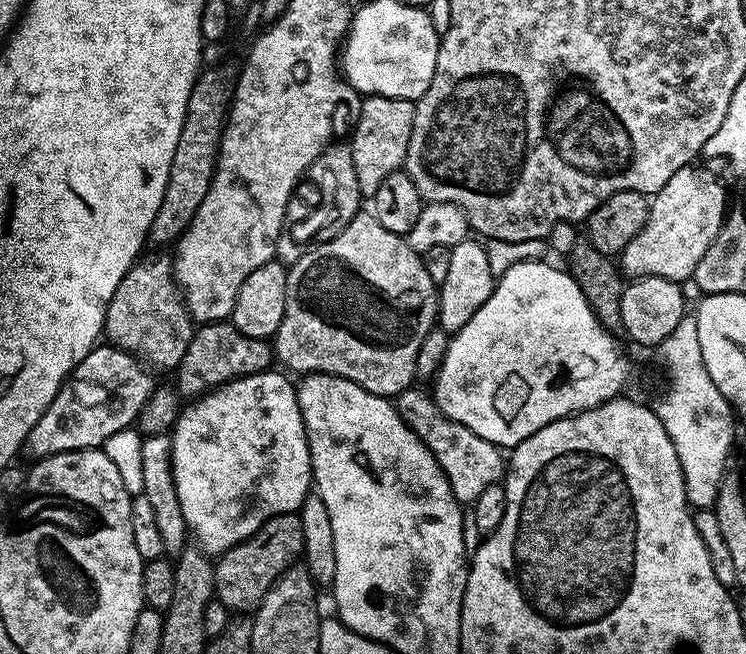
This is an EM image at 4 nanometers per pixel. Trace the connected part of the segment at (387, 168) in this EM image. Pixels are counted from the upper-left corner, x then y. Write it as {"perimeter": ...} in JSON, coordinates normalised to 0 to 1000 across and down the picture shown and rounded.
{"perimeter":[[[488,147],[485,156],[488,161],[477,177],[477,197],[472,202],[469,225],[475,242],[475,266],[480,266],[483,298],[497,303],[503,300],[507,284],[523,272],[523,266],[540,258],[558,161],[551,153],[516,147]]]}

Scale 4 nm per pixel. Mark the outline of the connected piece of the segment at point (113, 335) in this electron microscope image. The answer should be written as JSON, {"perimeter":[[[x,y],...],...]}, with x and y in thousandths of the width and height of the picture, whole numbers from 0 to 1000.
{"perimeter":[[[204,391],[200,398],[193,396],[184,396],[177,411],[164,425],[164,431],[158,431],[158,443],[153,443],[153,456],[147,456],[147,462],[142,468],[138,512],[150,531],[177,540],[178,544],[205,564],[235,566],[244,554],[244,541],[249,541],[249,529],[255,529],[260,491],[252,482],[247,454],[243,453],[241,439],[236,434],[236,417],[231,413],[231,398],[220,391]]]}

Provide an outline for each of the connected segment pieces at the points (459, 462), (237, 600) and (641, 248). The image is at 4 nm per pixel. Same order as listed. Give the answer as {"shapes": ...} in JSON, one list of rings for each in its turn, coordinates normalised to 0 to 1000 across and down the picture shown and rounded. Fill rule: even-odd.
{"shapes":[[[[554,590],[539,596],[528,607],[528,616],[539,645],[576,688],[595,729],[603,737],[606,752],[617,766],[618,772],[631,772],[633,766],[651,749],[651,743],[669,740],[678,728],[678,697],[665,680],[651,676],[651,670],[641,670],[635,657],[609,645],[584,618],[578,604],[562,599],[562,592]]],[[[395,783],[373,786],[362,792],[335,823],[299,846],[288,858],[288,916],[295,917],[311,939],[338,939],[347,930],[351,914],[367,896],[367,890],[386,869],[398,861],[408,843],[405,798]]],[[[933,255],[909,260],[909,266],[873,301],[866,346],[828,391],[838,424],[881,422],[908,431],[932,424],[936,401],[941,401],[946,382],[960,369],[979,312],[977,295],[971,295],[969,284]]]]}

